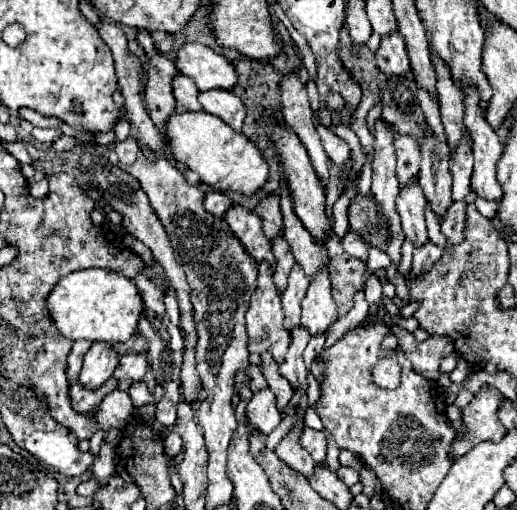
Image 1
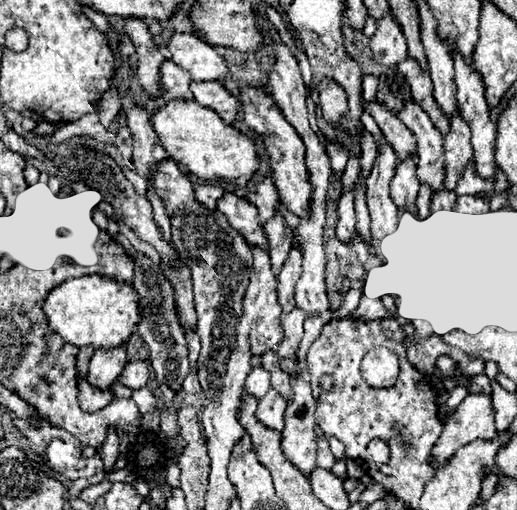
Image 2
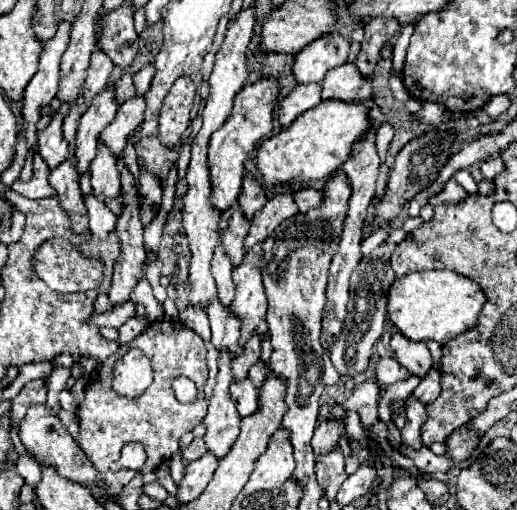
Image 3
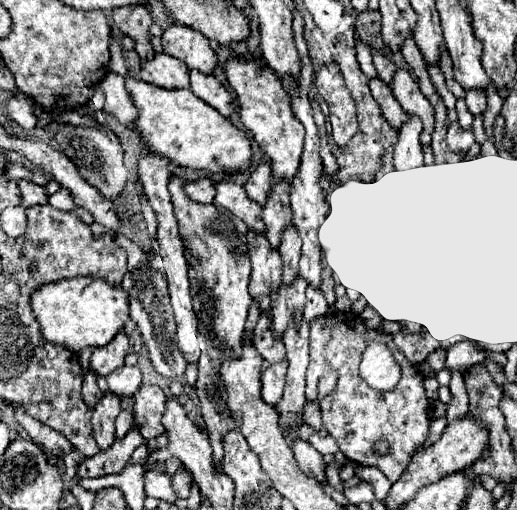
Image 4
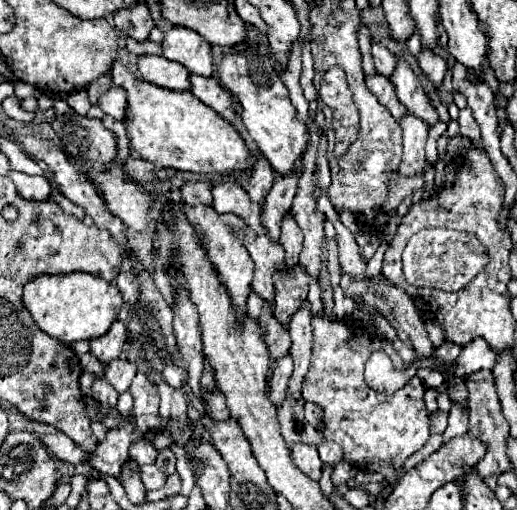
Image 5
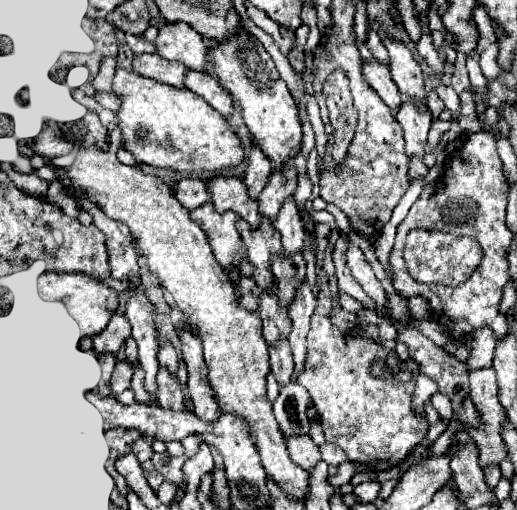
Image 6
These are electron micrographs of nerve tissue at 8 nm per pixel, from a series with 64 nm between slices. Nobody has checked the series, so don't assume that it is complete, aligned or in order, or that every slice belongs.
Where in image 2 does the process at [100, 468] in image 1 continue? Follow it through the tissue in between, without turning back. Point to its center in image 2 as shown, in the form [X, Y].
[110, 451]

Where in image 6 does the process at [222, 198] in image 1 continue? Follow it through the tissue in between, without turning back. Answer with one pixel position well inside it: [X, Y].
[193, 193]

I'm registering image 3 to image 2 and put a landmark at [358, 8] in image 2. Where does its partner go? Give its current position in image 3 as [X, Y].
[153, 14]

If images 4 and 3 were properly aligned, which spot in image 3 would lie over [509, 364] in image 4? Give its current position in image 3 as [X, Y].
[4, 370]

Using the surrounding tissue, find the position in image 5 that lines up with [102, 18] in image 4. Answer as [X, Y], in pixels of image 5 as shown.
[105, 24]

